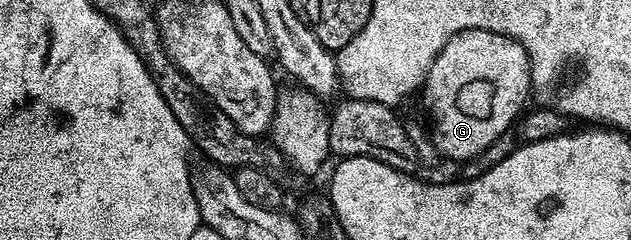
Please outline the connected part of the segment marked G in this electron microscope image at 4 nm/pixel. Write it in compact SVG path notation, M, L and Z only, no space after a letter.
M483 29L464 31L443 45L427 73L424 91L433 122L431 136L439 155L446 160L474 159L518 122L521 106L531 95L529 58L523 45L511 37Z

